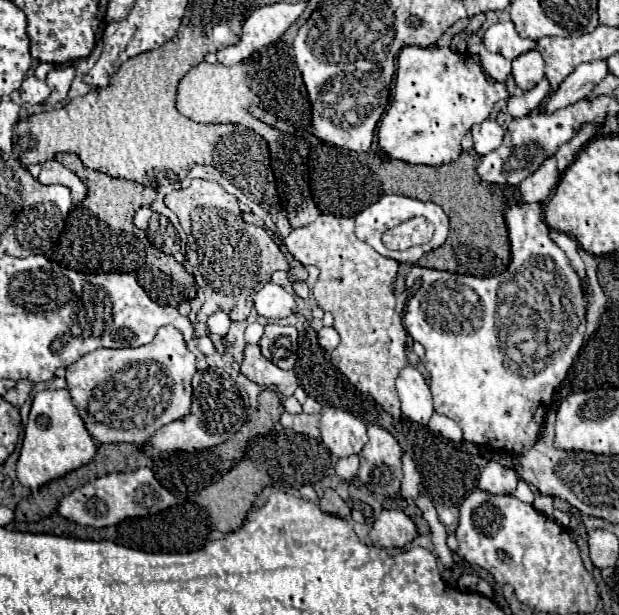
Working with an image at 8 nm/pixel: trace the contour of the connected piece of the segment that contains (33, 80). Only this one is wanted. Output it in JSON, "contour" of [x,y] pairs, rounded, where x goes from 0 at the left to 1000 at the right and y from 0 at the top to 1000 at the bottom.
{"contour":[[[45,117],[45,124],[36,133],[36,163],[45,169],[68,169],[81,156],[81,140],[74,130],[65,130],[55,124],[55,117]]]}

